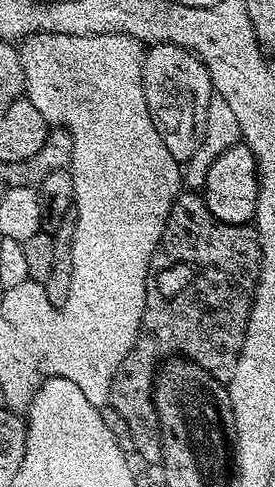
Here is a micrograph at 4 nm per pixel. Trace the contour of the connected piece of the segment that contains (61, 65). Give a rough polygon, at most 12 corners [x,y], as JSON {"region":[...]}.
{"region":[[44,34],[25,95],[72,140],[62,370],[88,402],[142,327],[179,161],[144,45]]}

